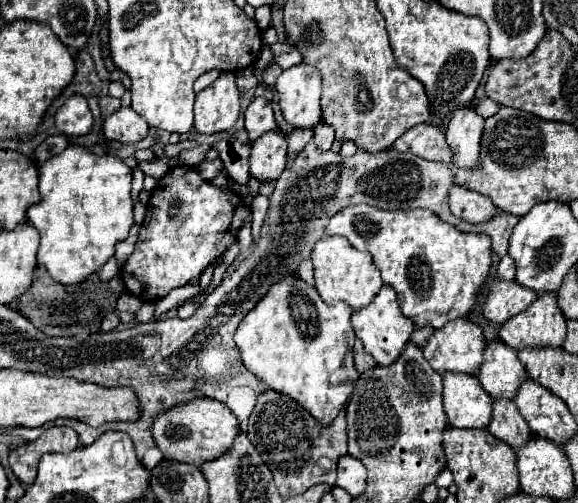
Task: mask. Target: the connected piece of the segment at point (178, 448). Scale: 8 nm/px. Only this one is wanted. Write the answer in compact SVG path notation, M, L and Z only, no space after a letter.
M193 399L159 415L153 425L153 439L169 461L201 467L203 463L221 457L231 447L239 431L239 421L225 403L215 399Z

